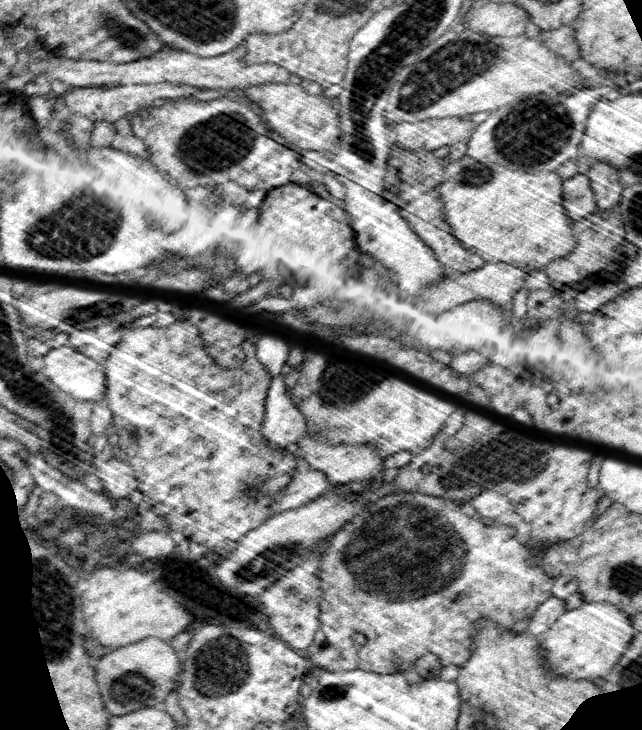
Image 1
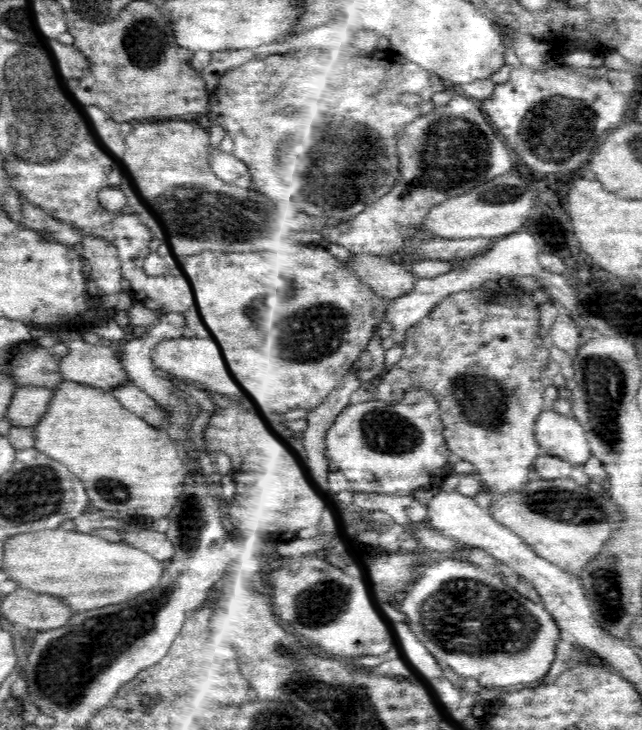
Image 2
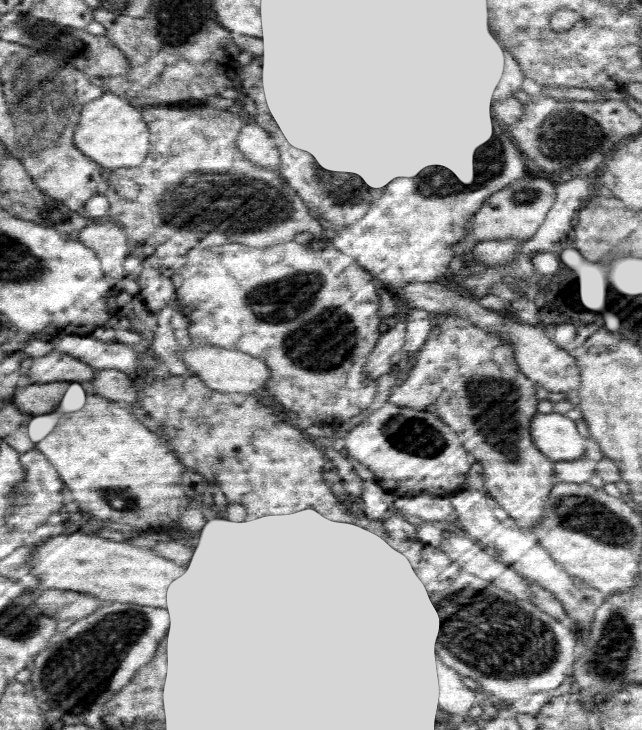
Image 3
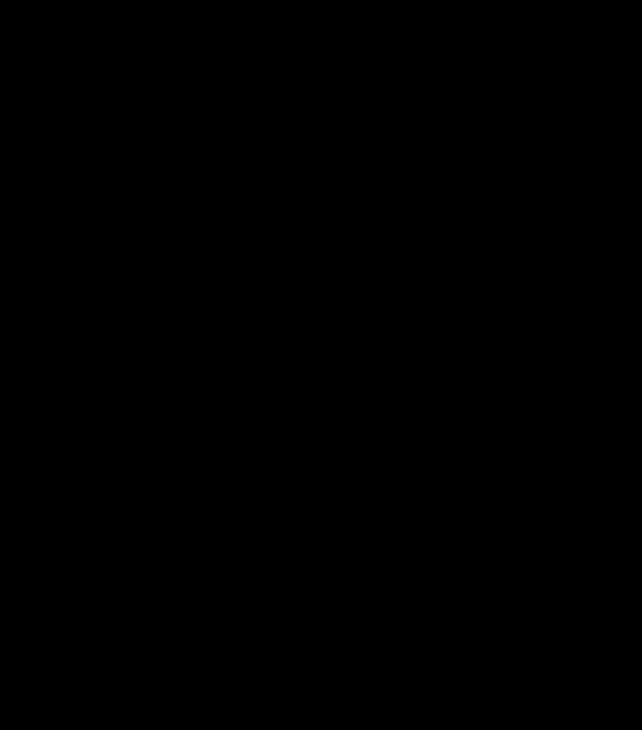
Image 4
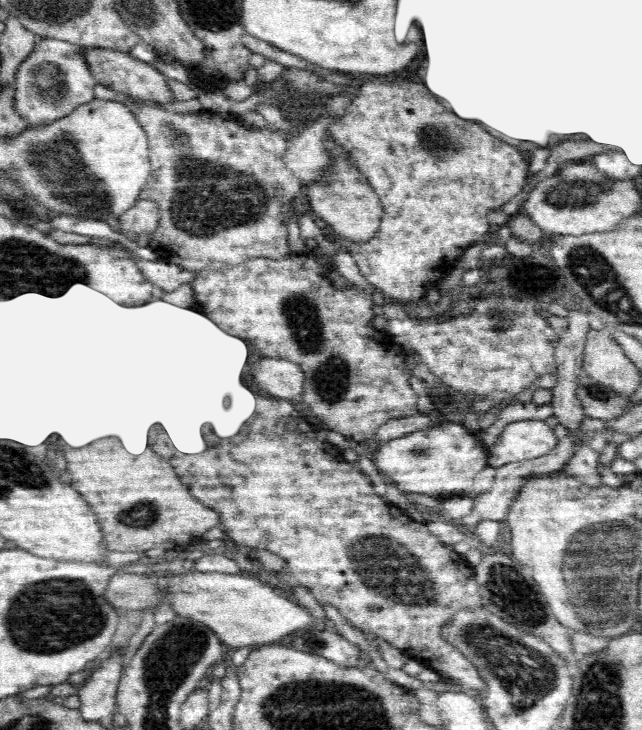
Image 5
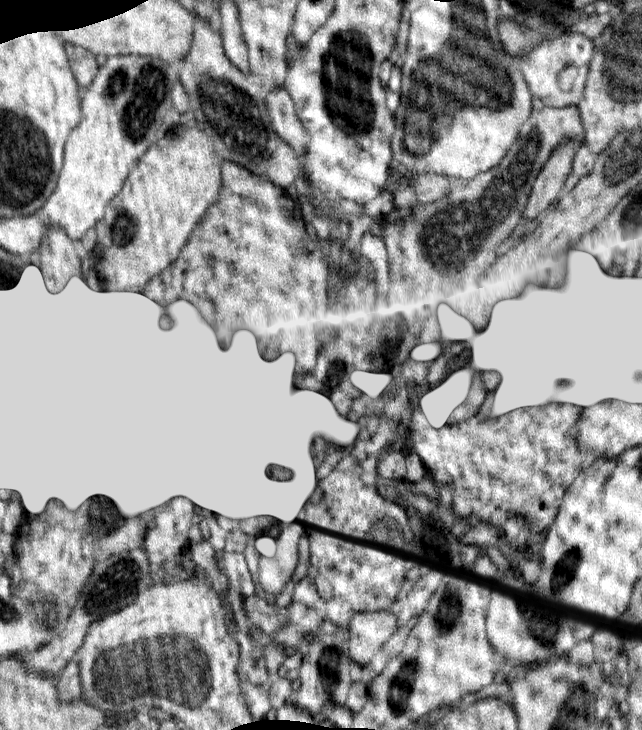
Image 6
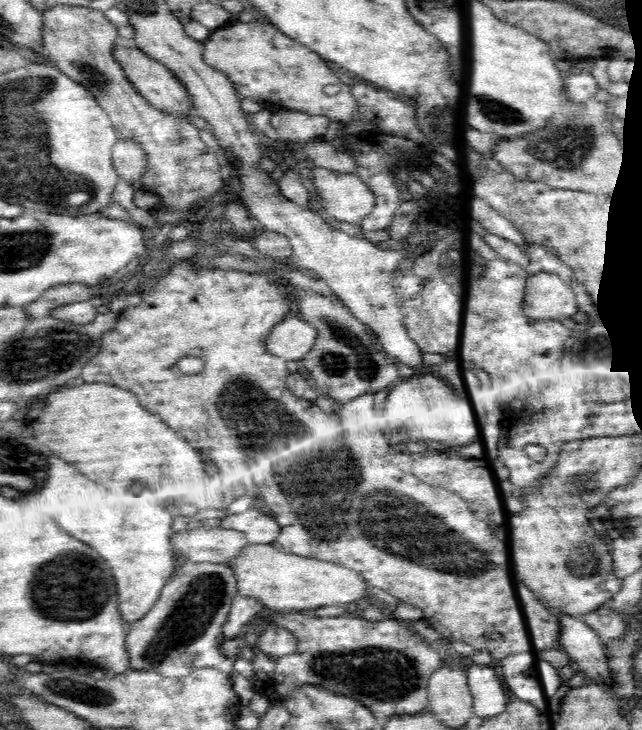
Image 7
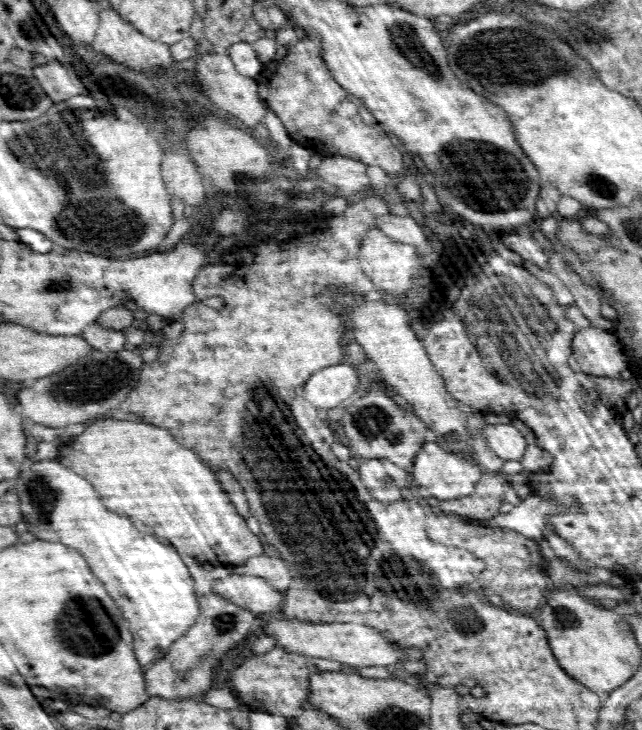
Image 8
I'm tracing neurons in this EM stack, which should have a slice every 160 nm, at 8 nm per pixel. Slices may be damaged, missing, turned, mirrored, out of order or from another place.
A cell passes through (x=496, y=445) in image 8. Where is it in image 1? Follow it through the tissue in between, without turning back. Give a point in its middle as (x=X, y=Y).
(x=77, y=376)

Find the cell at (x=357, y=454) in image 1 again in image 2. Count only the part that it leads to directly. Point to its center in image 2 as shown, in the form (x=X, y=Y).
(x=391, y=279)

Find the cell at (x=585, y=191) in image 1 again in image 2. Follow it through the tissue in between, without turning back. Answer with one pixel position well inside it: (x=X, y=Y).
(x=28, y=406)

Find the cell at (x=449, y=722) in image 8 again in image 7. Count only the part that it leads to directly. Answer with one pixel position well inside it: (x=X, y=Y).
(x=450, y=700)

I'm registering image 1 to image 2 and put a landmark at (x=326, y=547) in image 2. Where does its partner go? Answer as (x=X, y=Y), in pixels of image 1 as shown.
(x=236, y=199)

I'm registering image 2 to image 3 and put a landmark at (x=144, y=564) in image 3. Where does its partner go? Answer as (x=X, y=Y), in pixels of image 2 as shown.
(x=149, y=567)

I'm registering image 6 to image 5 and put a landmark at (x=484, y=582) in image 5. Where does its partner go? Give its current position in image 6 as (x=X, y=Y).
(x=132, y=549)

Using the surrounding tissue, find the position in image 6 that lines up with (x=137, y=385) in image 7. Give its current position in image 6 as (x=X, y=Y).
(x=221, y=226)

